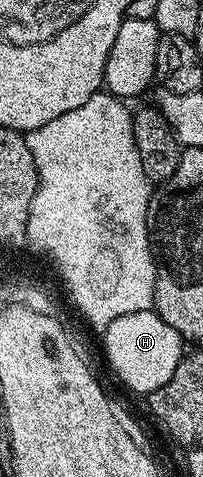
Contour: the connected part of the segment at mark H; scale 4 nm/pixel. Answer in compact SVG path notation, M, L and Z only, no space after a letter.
M154 309L117 316L117 320L110 322L102 334L103 354L112 372L135 394L150 396L154 390L161 388L161 384L166 384L169 376L177 372L177 364L185 356L183 337L165 324Z

